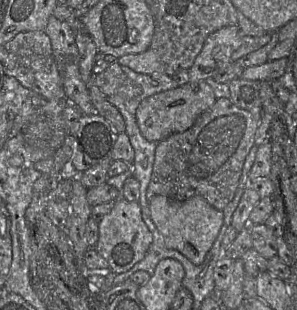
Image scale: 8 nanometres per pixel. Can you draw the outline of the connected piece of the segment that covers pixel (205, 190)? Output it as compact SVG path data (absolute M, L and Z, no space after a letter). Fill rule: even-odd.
M218 98L191 128L158 142L146 191L148 204L158 195L176 201L199 195L211 206L223 211L235 196L245 158L255 145L254 137L261 115L235 106L229 98Z

